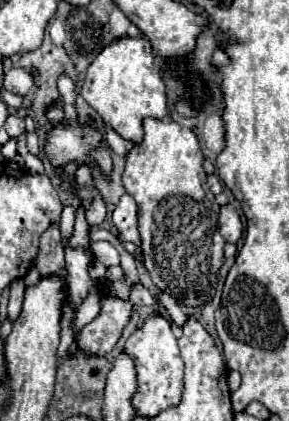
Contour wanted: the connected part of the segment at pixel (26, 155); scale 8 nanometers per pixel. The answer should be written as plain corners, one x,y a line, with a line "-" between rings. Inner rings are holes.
18,137
18,153
22,153
22,157
25,161
25,170
29,174
43,174
44,165
42,161
29,152
28,147
26,147
26,137

